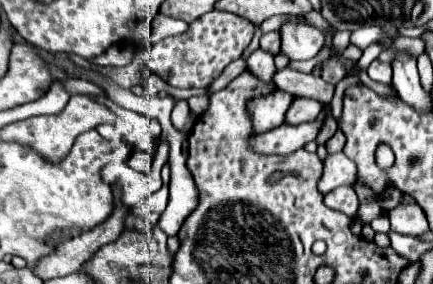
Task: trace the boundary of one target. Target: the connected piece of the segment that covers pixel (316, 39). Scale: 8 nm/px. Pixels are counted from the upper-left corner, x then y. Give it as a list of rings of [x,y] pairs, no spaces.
[[[289,22],[281,28],[281,52],[291,60],[309,60],[323,48],[325,38],[321,30],[299,22]]]

